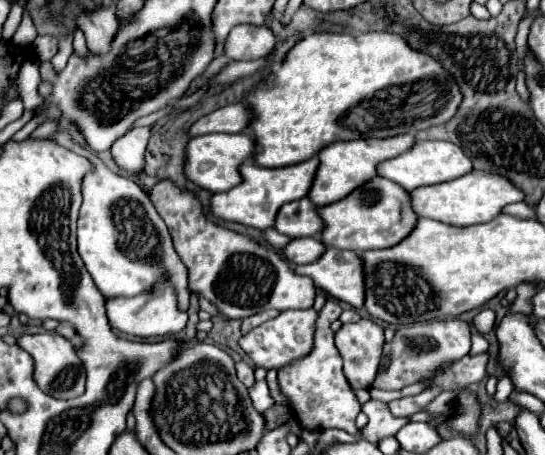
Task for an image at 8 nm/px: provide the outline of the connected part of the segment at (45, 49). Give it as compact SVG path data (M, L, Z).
M37 36L35 42L33 42L33 48L35 48L39 60L47 62L59 52L59 42L55 38L51 38L51 36Z

